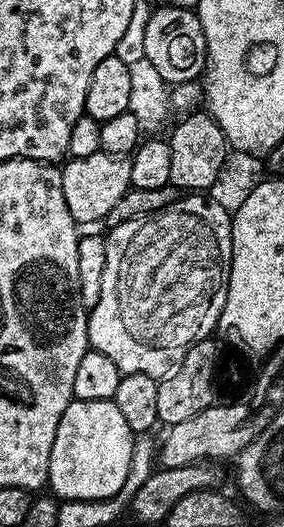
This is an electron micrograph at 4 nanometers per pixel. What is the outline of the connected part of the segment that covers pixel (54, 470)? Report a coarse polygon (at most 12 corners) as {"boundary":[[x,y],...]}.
{"boundary":[[72,398],[47,484],[60,501],[104,500],[136,463],[114,400]]}

